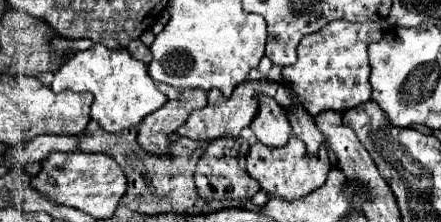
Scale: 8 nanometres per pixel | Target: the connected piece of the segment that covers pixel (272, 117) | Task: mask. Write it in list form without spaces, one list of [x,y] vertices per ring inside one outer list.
[[[257,94],[259,110],[253,118],[251,128],[257,134],[257,140],[265,146],[285,146],[291,138],[291,126],[285,116],[285,110],[267,94]]]

